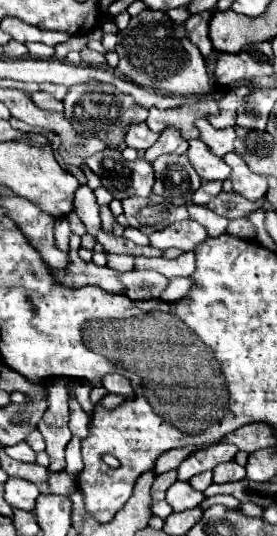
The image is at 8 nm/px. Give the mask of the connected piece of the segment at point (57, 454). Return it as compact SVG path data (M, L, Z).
M50 379L46 385L48 391L48 409L44 411L38 431L42 433L46 441L46 453L50 455L50 471L60 471L64 463L64 449L70 441L72 433L68 427L70 409L68 409L68 391L66 391L66 379Z

